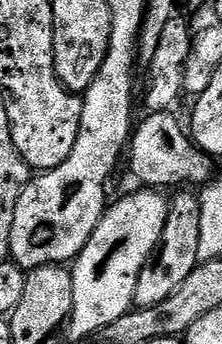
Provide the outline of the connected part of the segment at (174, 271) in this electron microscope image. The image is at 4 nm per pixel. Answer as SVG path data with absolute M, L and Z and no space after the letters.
M181 189L176 192L177 196L169 199L169 212L167 213L167 225L163 225L163 237L159 237L159 245L151 253L147 265L143 265L143 273L139 273L139 285L135 285L134 304L137 307L150 307L159 305L159 301L167 301L187 277L196 269L197 264L202 262L199 257L199 217L201 216L201 201L196 194L192 195L192 190Z

